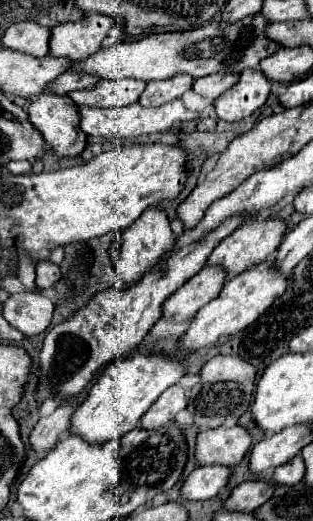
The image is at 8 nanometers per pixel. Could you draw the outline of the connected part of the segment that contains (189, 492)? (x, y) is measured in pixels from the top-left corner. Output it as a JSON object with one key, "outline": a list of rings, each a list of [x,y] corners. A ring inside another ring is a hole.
{"outline":[[[205,465],[197,467],[185,481],[181,493],[185,499],[213,499],[231,477],[231,469],[223,465]]]}

